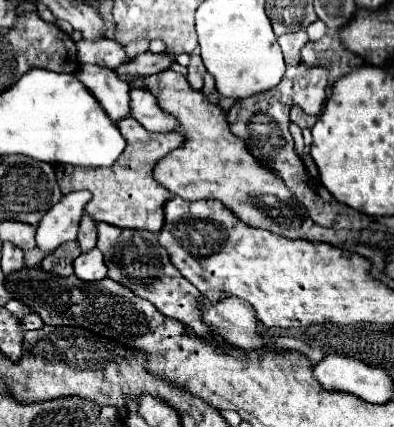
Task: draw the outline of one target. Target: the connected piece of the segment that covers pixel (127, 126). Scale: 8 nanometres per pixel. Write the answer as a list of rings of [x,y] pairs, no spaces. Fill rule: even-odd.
[[[131,116],[119,122],[119,130],[123,130],[127,148],[117,158],[117,162],[109,168],[67,168],[63,178],[59,180],[61,192],[69,194],[73,190],[89,190],[93,194],[93,200],[87,204],[85,212],[95,222],[107,222],[119,228],[159,232],[159,228],[163,228],[163,204],[173,194],[159,182],[155,182],[153,166],[163,160],[171,150],[179,148],[185,142],[185,136],[181,132],[151,134],[143,130],[141,124]]]

